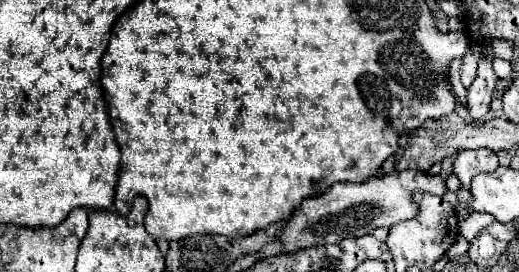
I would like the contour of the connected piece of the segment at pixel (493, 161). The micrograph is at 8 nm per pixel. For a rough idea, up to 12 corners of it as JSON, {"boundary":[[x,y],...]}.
{"boundary":[[490,149],[460,151],[454,175],[470,189],[478,173],[494,173],[498,155]]}

